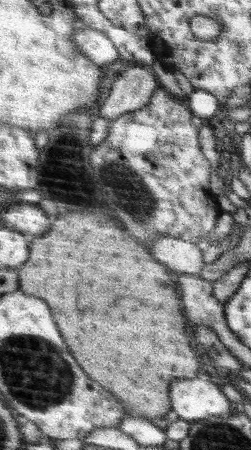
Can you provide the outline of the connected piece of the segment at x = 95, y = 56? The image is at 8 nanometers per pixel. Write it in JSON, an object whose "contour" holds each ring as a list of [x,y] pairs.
{"contour":[[[86,27],[74,32],[73,40],[75,46],[89,56],[94,63],[102,66],[106,63],[113,63],[119,59],[117,46],[109,39],[106,32],[99,29]]]}

